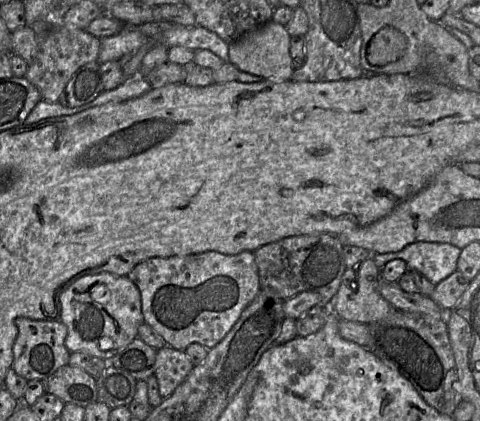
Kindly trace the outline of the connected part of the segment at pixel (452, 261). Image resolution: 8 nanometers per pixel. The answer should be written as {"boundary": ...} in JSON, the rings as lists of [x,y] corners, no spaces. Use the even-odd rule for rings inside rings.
{"boundary":[[[414,242],[397,251],[397,259],[404,260],[408,270],[418,271],[431,283],[437,285],[457,269],[460,253],[461,249],[450,243]]]}

